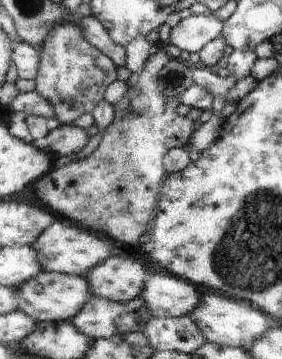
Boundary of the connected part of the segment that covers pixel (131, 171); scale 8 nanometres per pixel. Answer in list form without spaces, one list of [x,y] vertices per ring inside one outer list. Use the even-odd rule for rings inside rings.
[[[162,46],[139,75],[138,90],[143,90],[150,101],[143,113],[128,111],[130,99],[138,96],[136,92],[129,92],[115,106],[116,120],[96,151],[82,160],[63,165],[36,182],[40,198],[50,208],[78,220],[88,231],[124,244],[140,244],[144,232],[158,214],[162,182],[168,172],[166,157],[178,147],[188,148],[188,142],[193,140],[194,120],[178,114],[182,100],[162,76],[171,59]]]

